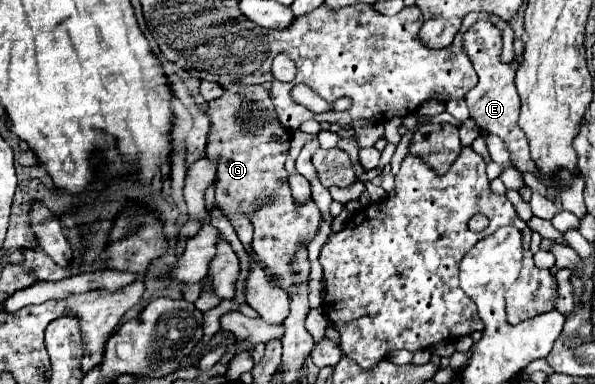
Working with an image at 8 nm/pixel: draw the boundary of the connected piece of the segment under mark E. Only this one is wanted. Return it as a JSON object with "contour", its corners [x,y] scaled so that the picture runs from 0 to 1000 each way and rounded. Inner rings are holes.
{"contour":[[[800,57],[783,89],[780,89],[780,125],[787,135],[787,146],[797,161],[797,177],[803,188],[803,219],[783,245],[783,271],[790,286],[790,307],[797,307],[800,328],[807,333],[807,344],[817,349],[830,349],[837,354],[850,391],[857,396],[857,417],[867,432],[871,448],[884,453],[897,453],[904,464],[911,464],[911,448],[897,432],[891,401],[887,401],[887,380],[884,380],[884,349],[874,339],[871,328],[871,255],[867,255],[867,224],[864,224],[864,193],[874,172],[874,161],[861,161],[861,167],[847,167],[837,151],[837,130],[840,130],[840,83],[824,63],[824,57]]]}

